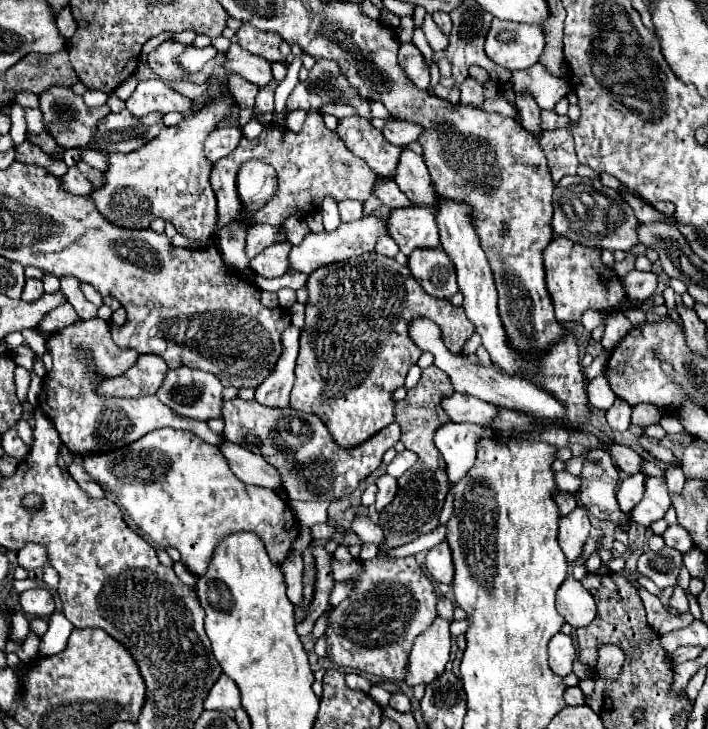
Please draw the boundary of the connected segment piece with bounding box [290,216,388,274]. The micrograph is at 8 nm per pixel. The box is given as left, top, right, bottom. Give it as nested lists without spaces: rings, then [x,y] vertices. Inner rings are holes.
[[[364,216],[354,222],[340,224],[334,232],[320,232],[320,234],[308,234],[302,244],[292,246],[290,250],[290,270],[312,274],[314,270],[334,264],[334,262],[344,262],[352,256],[360,256],[364,252],[372,252],[374,244],[380,236],[388,234],[386,232],[386,222],[380,220],[378,216]]]

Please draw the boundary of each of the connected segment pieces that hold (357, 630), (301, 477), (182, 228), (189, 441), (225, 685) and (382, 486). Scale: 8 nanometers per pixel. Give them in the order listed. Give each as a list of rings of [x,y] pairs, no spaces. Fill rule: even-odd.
[[[378,554],[372,560],[354,558],[350,564],[332,558],[332,573],[335,582],[352,580],[354,588],[346,600],[328,612],[328,658],[338,666],[356,668],[380,680],[402,682],[414,638],[422,634],[438,614],[434,584],[414,556],[388,558]]]
[[[240,398],[226,400],[222,406],[224,420],[224,438],[232,444],[244,446],[254,454],[260,454],[274,468],[280,470],[284,478],[284,486],[292,500],[318,500],[318,502],[334,502],[350,492],[354,492],[366,476],[372,474],[382,464],[382,454],[392,448],[400,440],[400,426],[394,422],[374,438],[370,438],[352,450],[340,448],[322,420],[314,414],[298,412],[294,408],[268,408],[254,400],[246,402]],[[390,430],[394,430],[390,436]],[[290,446],[300,446],[298,450],[288,450]]]
[[[228,94],[216,96],[192,116],[184,116],[176,126],[162,130],[162,134],[142,148],[130,154],[110,154],[106,186],[90,194],[100,214],[122,228],[148,228],[154,218],[164,218],[178,228],[178,234],[190,240],[210,242],[218,214],[216,196],[210,186],[212,162],[204,156],[204,140],[216,130],[218,122],[230,116],[234,104],[234,98]]]
[[[174,428],[154,430],[126,448],[108,454],[86,454],[82,456],[82,464],[86,472],[122,504],[122,508],[128,512],[132,522],[156,546],[176,548],[182,556],[184,566],[198,578],[206,574],[206,566],[210,564],[210,558],[218,542],[230,534],[256,532],[264,542],[266,552],[274,564],[282,564],[288,558],[290,546],[294,544],[294,538],[298,538],[300,524],[296,518],[292,520],[292,510],[286,500],[282,500],[272,490],[260,486],[248,486],[242,480],[234,478],[230,466],[226,464],[226,458],[222,458],[222,452],[216,446],[202,442],[202,438],[186,430],[174,430]]]
[[[222,674],[218,682],[210,688],[210,694],[206,696],[206,702],[204,702],[204,710],[230,712],[238,708],[240,708],[240,690],[230,678]]]
[[[384,474],[384,476],[380,476],[378,480],[376,480],[376,486],[378,486],[378,492],[376,492],[376,510],[380,512],[380,510],[384,510],[390,502],[392,502],[392,498],[396,496],[396,490],[398,490],[398,482],[396,482],[396,478],[392,478],[390,474]]]

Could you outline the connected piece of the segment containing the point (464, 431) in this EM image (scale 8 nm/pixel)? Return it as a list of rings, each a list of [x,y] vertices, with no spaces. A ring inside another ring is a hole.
[[[446,422],[434,432],[434,444],[448,464],[452,478],[462,478],[476,460],[476,442],[486,430],[468,422]]]

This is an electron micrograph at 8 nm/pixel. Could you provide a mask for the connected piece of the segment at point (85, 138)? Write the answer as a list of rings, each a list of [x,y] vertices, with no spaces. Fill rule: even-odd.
[[[54,86],[54,90],[44,90],[42,94],[38,94],[38,100],[40,100],[40,110],[44,116],[46,130],[54,138],[54,142],[58,142],[58,146],[62,146],[62,148],[86,146],[90,142],[90,138],[94,136],[94,126],[98,124],[98,120],[102,120],[104,116],[110,114],[108,106],[88,108],[84,104],[82,96],[72,92],[72,88],[68,88],[68,86]]]

